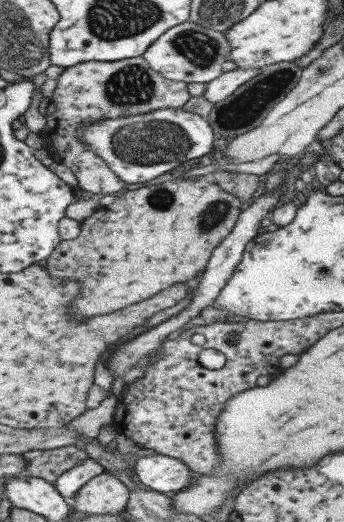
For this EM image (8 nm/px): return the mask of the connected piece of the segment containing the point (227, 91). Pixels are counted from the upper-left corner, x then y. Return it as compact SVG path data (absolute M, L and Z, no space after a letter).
M236 68L230 72L221 73L214 80L205 84L203 98L215 103L230 96L238 86L244 84L250 78L254 78L261 72L259 68Z

